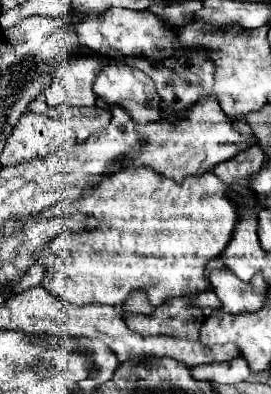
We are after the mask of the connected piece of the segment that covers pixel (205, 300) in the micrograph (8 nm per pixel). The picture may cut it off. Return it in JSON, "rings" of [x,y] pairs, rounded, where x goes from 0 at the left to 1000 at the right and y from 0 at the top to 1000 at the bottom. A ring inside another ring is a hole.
{"rings":[[[790,739],[723,744],[716,759],[723,759],[723,774],[731,774],[731,779],[782,779],[782,784],[812,784],[812,779],[819,779],[819,769],[812,769],[812,759],[797,754]]]}

